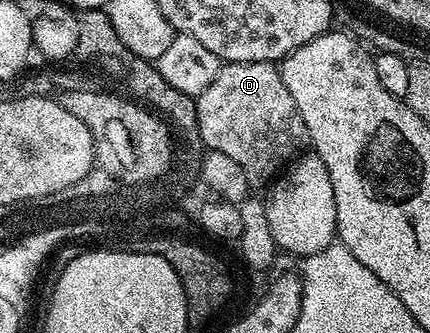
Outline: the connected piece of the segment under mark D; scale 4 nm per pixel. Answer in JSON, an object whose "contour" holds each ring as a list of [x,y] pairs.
{"contour":[[[269,61],[220,64],[217,79],[199,94],[195,106],[202,144],[235,160],[237,167],[245,171],[248,186],[270,182],[308,148],[305,119],[301,119],[289,87],[285,87],[278,64]]]}

